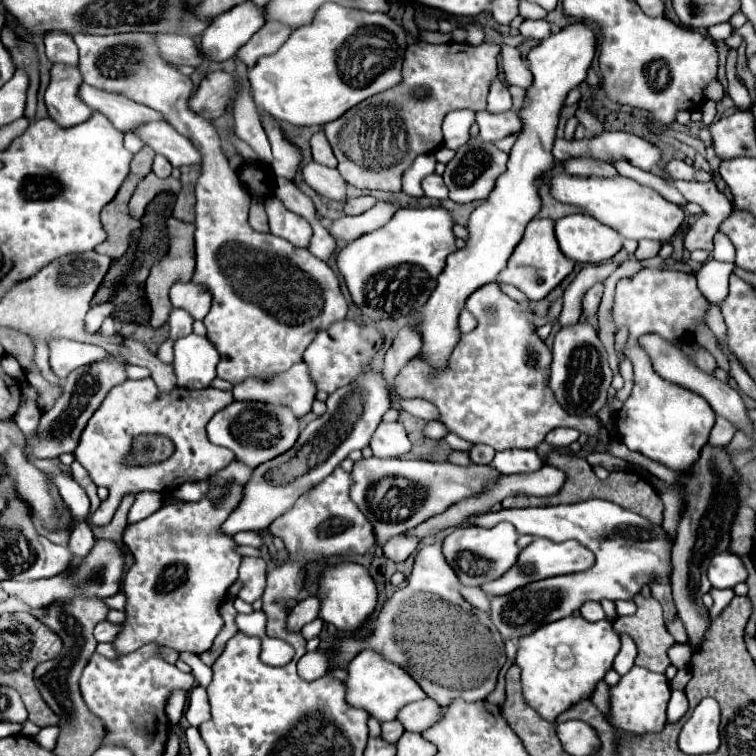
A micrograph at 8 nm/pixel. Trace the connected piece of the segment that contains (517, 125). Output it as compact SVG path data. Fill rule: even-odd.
M487 110L477 112L477 124L481 130L479 138L485 142L495 142L521 130L521 120L515 110L505 114L487 114Z

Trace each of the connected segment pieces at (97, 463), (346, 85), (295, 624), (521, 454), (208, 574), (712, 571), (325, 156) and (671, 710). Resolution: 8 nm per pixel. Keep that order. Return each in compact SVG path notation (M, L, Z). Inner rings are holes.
M152 378L127 379L123 384L113 386L105 396L103 404L95 410L95 414L87 422L79 446L75 450L75 460L83 464L91 480L97 486L105 486L109 490L107 500L103 500L101 506L91 514L91 522L95 526L109 524L121 498L129 492L133 494L139 494L143 490L165 492L187 480L197 482L207 478L215 470L225 468L235 456L231 452L223 452L223 448L207 440L205 424L211 420L215 412L223 410L231 402L233 402L231 392L217 390L211 386L203 390L175 388L169 394L161 394ZM141 434L167 436L173 442L175 452L171 454L171 458L163 462L143 464L141 468L127 464L127 456L131 454L133 448L133 438Z
M327 2L315 12L309 24L295 28L275 54L259 58L255 68L249 70L255 106L275 120L293 126L325 126L371 94L399 84L399 56L403 64L405 48L403 26L387 14L369 14Z
M309 596L309 598L301 600L295 608L289 610L287 630L299 632L305 624L313 622L317 616L319 616L319 600L317 600L317 596Z
M503 450L495 452L493 466L501 474L521 474L521 472L535 472L543 466L535 450Z
M241 486L213 488L201 502L167 502L149 518L127 524L123 530L123 542L135 556L135 564L127 570L123 580L123 592L127 596L125 620L113 646L119 654L129 654L145 644L159 644L177 652L207 652L215 636L223 628L219 606L227 596L227 588L237 580L237 568L241 556L235 554L235 542L231 536L219 534L217 526L231 514L241 500Z
M731 552L715 554L713 564L709 566L709 582L713 588L733 588L739 582L745 582L747 570L739 556Z
M319 132L311 138L311 152L313 152L315 162L319 162L323 166L331 166L331 168L337 166L337 158L333 156L333 150L331 150L323 132Z
M673 690L671 692L671 700L667 704L667 720L669 722L677 722L677 718L681 718L687 712L687 698L683 692Z

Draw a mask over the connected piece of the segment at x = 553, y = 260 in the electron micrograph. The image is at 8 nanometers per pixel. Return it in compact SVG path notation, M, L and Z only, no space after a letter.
M533 218L527 224L525 236L521 238L521 242L515 246L507 266L503 268L503 272L499 272L499 280L513 284L515 288L519 288L529 300L541 300L545 298L565 276L571 274L575 262L565 258L563 252L559 250L559 244L555 240L553 234L553 220L549 218Z

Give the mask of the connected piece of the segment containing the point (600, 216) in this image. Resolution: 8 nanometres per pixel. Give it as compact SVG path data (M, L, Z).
M555 174L551 182L551 194L565 204L573 204L603 224L617 230L623 238L631 240L659 240L669 242L673 234L679 230L683 222L683 210L671 202L667 202L661 194L657 194L649 186L641 186L631 178L615 176L615 178L575 178L571 174Z

